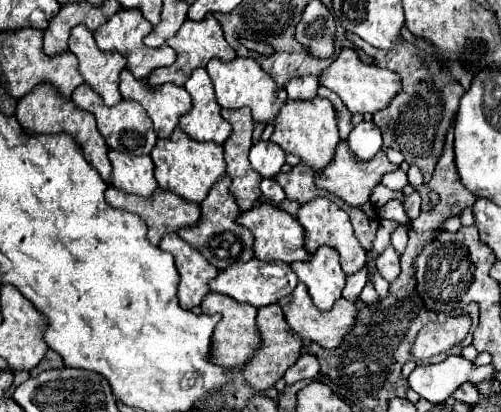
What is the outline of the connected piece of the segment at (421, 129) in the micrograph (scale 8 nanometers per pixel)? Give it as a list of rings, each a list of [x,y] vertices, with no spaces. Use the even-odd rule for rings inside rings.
[[[402,41],[390,51],[374,49],[374,63],[378,67],[396,71],[402,77],[402,91],[396,95],[396,99],[392,99],[392,105],[374,115],[374,123],[382,131],[384,145],[398,149],[408,165],[418,165],[424,173],[424,179],[428,181],[442,155],[444,137],[450,121],[456,115],[464,89],[460,89],[456,81],[448,77],[448,71],[440,67],[434,49],[426,43],[414,47],[408,41]]]

